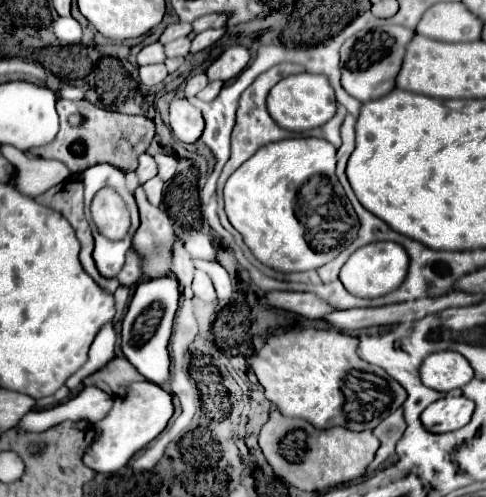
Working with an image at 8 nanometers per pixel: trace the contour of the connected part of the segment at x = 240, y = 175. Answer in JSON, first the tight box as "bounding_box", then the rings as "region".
{"bounding_box":[225,137,337,273],"region":[[[299,137],[263,147],[227,179],[225,213],[263,265],[283,273],[297,273],[319,269],[337,257],[337,249],[327,253],[313,251],[305,239],[305,225],[295,217],[297,191],[315,175],[325,175],[335,181],[335,147],[325,139]]]}

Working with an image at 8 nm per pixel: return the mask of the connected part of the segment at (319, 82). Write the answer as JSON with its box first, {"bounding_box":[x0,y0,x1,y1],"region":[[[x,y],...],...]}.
{"bounding_box":[267,73,337,133],"region":[[[299,73],[299,75],[291,75],[285,77],[283,81],[279,81],[269,97],[267,97],[267,109],[271,113],[271,117],[287,131],[295,131],[295,133],[303,133],[315,127],[325,125],[337,111],[335,105],[335,93],[333,87],[329,85],[329,81],[325,79],[325,75],[311,75],[311,73]]]}

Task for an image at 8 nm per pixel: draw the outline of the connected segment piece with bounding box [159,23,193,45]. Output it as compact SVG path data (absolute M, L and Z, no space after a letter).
M175 23L175 25L169 25L169 27L163 31L159 43L165 45L165 43L169 43L169 41L173 41L173 39L187 37L191 31L193 31L193 27L191 27L189 23Z

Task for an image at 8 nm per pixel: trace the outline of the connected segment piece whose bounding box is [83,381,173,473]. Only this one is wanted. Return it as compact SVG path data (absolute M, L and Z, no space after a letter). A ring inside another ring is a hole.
M149 381L129 385L127 395L123 399L115 399L113 409L109 411L105 421L95 425L97 437L83 455L85 465L95 469L97 473L117 473L129 463L129 459L137 451L147 447L167 427L171 417L173 417L173 399L167 391Z

